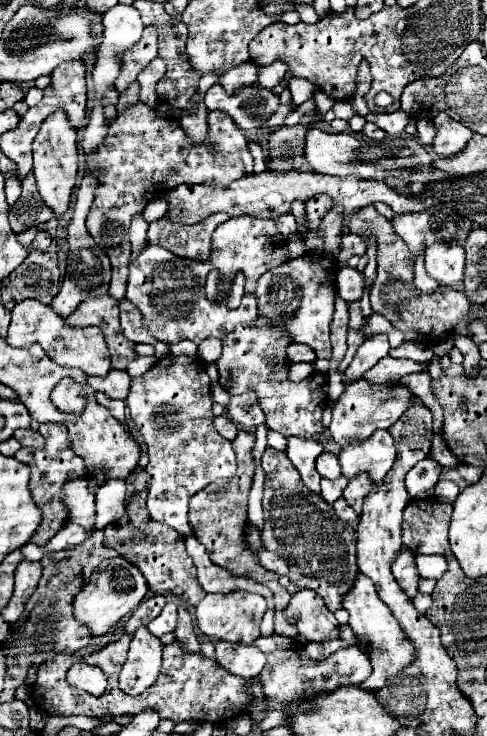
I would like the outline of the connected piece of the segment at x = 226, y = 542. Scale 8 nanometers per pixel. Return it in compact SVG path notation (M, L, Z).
M238 432L238 436L232 440L232 446L234 446L234 452L238 458L238 474L234 478L228 478L228 480L212 482L210 486L206 486L204 490L194 494L194 498L190 500L190 512L188 512L190 526L192 526L194 536L206 546L210 560L216 566L226 568L238 576L251 578L270 588L274 598L274 606L276 606L276 614L278 614L278 618L282 618L282 610L286 608L290 594L286 588L279 584L272 572L250 574L250 572L264 572L264 568L260 566L258 558L252 556L250 550L246 550L246 544L242 540L242 532L246 526L246 500L248 500L248 490L252 486L252 476L254 476L254 464L252 464L252 456L250 456L250 450L254 446L254 434L252 432Z

